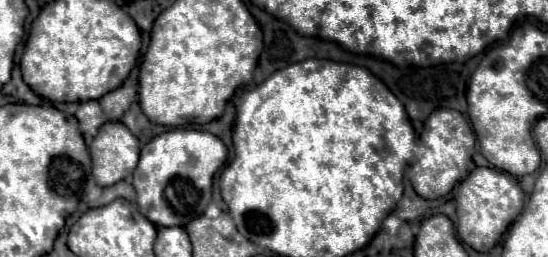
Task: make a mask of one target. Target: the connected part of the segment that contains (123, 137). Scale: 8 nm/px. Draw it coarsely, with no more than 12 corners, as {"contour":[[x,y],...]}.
{"contour":[[120,121],[100,127],[90,145],[100,187],[128,179],[138,139]]}

